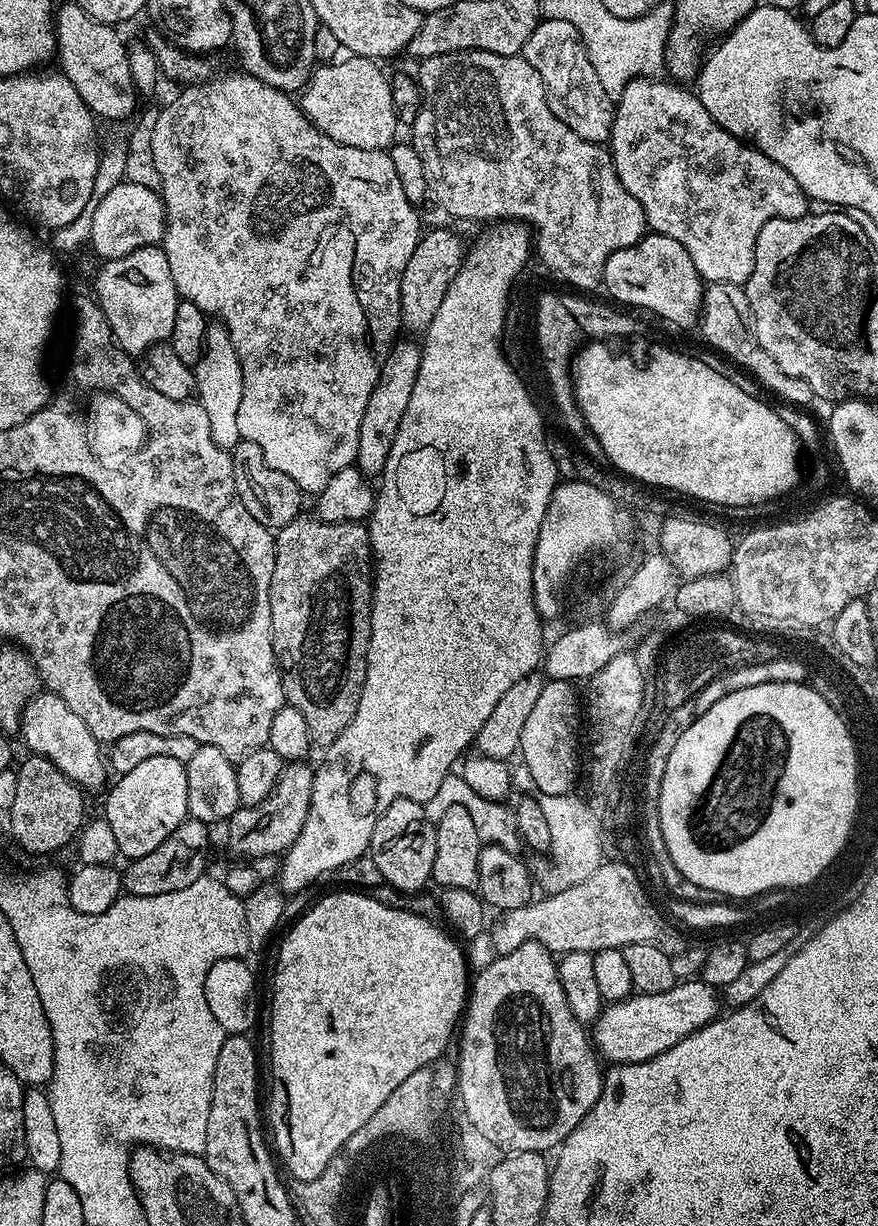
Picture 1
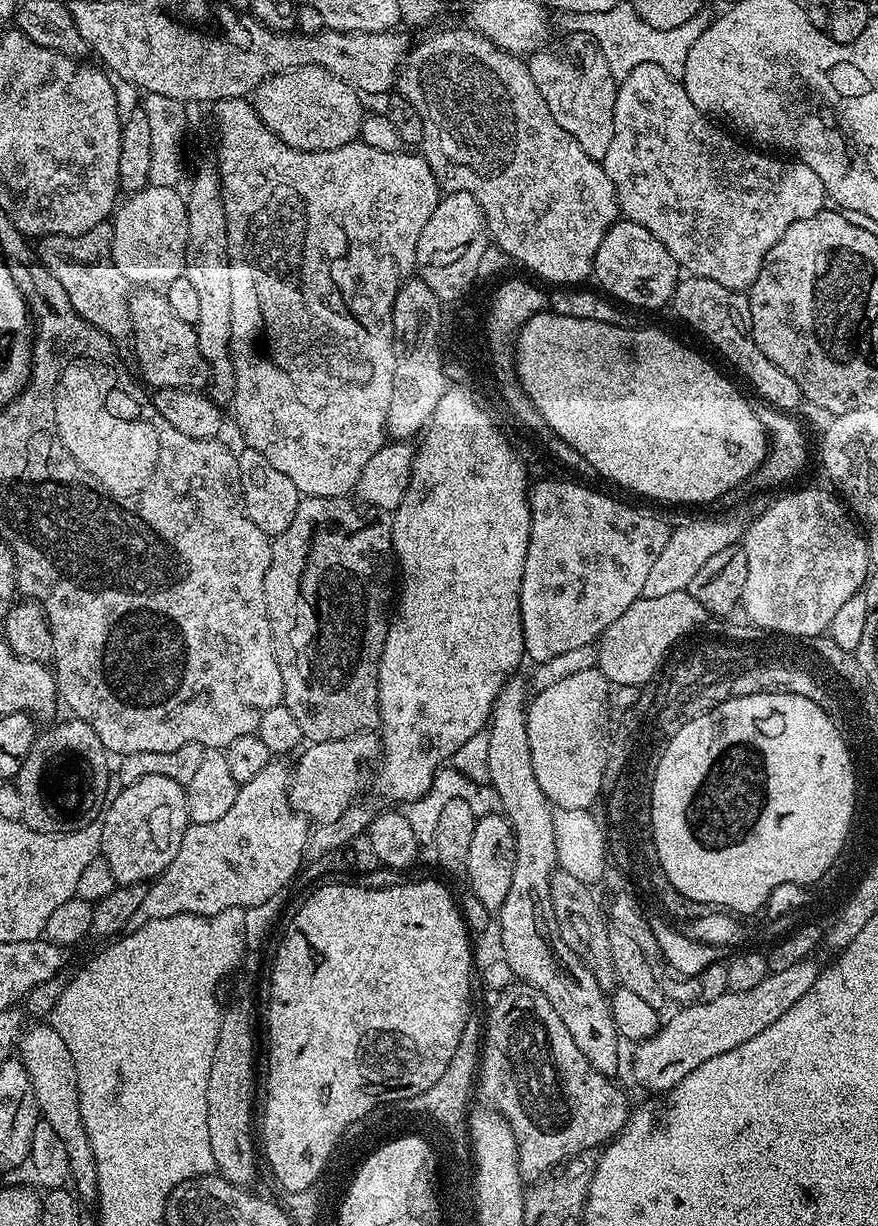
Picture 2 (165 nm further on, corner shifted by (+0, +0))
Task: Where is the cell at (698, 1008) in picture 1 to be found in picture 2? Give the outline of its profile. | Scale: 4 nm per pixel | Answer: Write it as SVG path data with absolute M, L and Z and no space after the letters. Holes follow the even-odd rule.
M809 958L802 962L794 962L794 966L786 966L781 972L769 972L768 977L758 986L750 990L726 991L721 997L713 1000L703 1000L689 1003L687 1006L677 1007L677 1012L672 1017L665 1019L658 1031L648 1040L641 1040L635 1045L636 1053L632 1056L632 1076L648 1092L663 1094L669 1092L690 1070L702 1066L702 1062L708 1062L710 1058L716 1058L718 1054L724 1054L726 1050L734 1050L734 1046L742 1046L742 1042L750 1042L754 1034L760 1034L770 1026L770 1022L776 1022L778 1018L806 994L814 986L814 982L820 977L821 965L815 964L815 959Z

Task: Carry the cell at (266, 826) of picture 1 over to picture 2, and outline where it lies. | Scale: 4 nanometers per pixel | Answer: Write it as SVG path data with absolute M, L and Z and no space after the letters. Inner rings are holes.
M369 730L354 734L350 738L309 743L307 747L299 753L301 756L296 769L291 769L288 800L293 808L301 816L307 816L313 825L337 821L343 811L357 803L359 796L356 795L364 788L364 764L371 760L373 763L379 757L382 751L381 737L375 731Z

